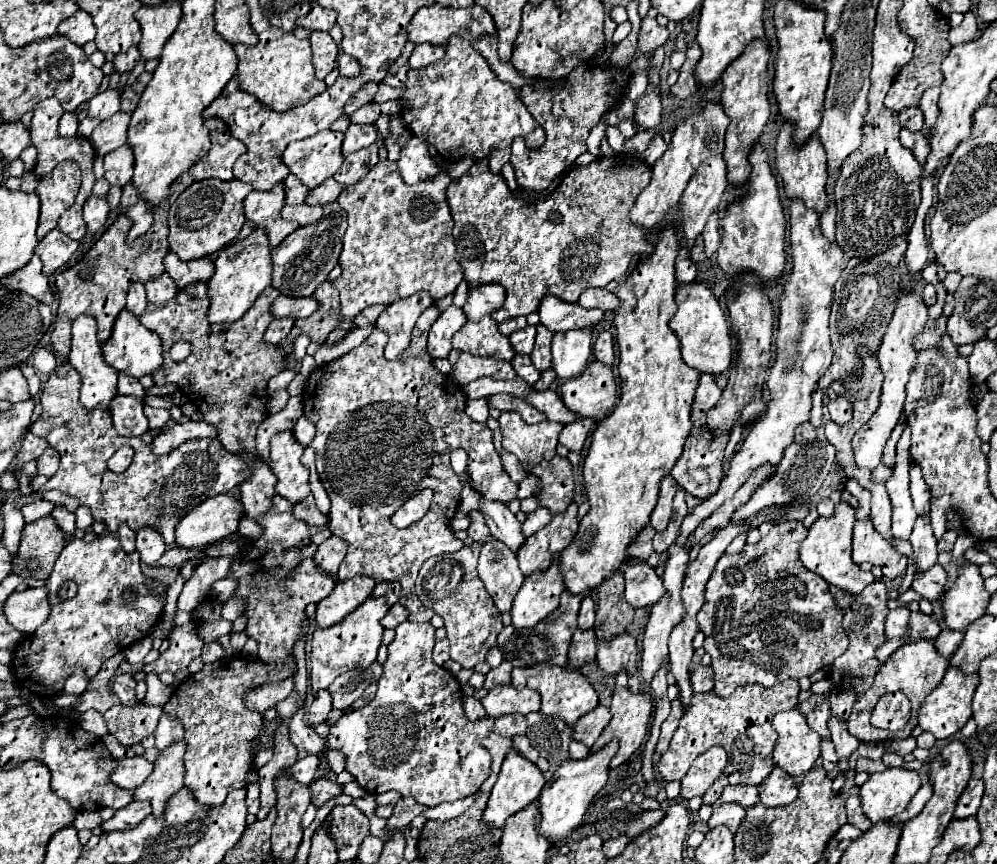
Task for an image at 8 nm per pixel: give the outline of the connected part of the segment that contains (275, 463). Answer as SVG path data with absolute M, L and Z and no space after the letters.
M290 429L276 433L270 439L270 469L278 477L276 493L286 497L290 503L298 503L310 493L310 471L300 461L302 453L304 447L296 441Z

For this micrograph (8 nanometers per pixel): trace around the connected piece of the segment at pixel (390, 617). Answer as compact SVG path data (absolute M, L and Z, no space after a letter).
M394 603L390 609L388 609L388 613L386 613L386 617L382 619L382 625L384 627L396 627L396 625L400 625L402 621L406 621L408 619L408 611L400 605L400 603Z

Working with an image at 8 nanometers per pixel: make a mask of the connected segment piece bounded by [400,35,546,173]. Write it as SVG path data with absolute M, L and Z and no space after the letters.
M453 35L446 45L446 55L442 61L422 67L422 69L410 69L408 81L406 81L406 93L400 99L400 113L408 129L414 129L414 133L424 135L430 145L436 147L438 155L448 161L456 163L462 157L474 157L474 159L489 159L489 167L492 173L500 173L504 163L510 159L510 143L514 137L522 137L526 141L528 149L538 149L546 135L544 129L538 127L534 117L528 113L524 103L520 101L518 93L502 83L496 73L490 69L488 61L472 49L472 45L466 39Z

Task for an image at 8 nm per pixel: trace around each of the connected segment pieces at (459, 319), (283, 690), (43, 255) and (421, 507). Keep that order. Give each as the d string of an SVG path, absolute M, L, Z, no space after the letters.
M450 305L448 309L444 309L440 313L440 317L436 319L436 323L430 329L428 335L428 353L430 357L448 357L448 353L452 351L452 337L456 331L462 329L462 325L466 323L466 315L462 309Z
M294 675L280 682L265 683L248 693L248 709L260 709L264 713L286 699L294 690Z
M52 229L52 233L48 233L44 239L40 239L38 245L36 245L36 249L34 249L34 253L44 263L42 273L44 275L56 273L76 253L78 245L80 245L78 241L66 237L58 229Z
M424 489L424 491L420 491L416 497L408 499L408 501L390 517L392 525L396 525L398 529L402 529L402 527L408 527L408 525L420 521L420 519L428 513L428 509L430 509L430 505L432 505L432 495L434 495L432 489Z

